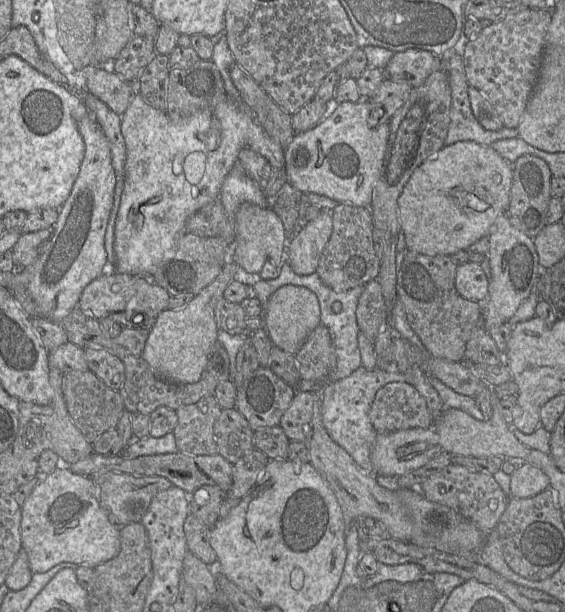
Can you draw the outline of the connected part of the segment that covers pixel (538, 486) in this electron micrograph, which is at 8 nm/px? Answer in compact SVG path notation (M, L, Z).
M523 463L511 474L510 495L514 498L534 496L549 488L547 475L530 463Z

